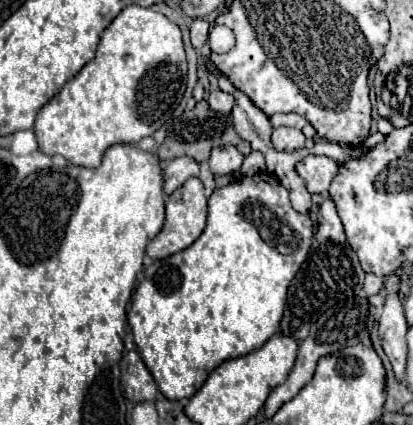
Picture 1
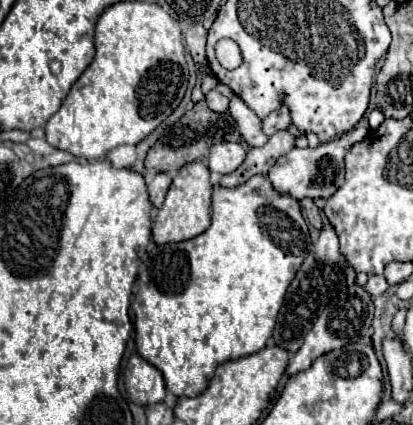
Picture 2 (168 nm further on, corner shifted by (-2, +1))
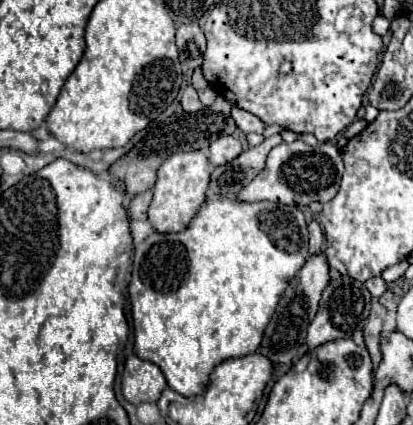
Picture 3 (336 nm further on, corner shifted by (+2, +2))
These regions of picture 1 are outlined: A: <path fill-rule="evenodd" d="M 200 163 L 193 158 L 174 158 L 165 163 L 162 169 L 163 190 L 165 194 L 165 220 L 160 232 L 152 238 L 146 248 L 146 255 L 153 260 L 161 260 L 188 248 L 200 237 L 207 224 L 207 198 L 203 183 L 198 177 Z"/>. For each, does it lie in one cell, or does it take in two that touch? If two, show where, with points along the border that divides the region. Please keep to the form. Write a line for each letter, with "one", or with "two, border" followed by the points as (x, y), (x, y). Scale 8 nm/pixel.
A: two, border (197, 177), (195, 175), (188, 177), (166, 197)

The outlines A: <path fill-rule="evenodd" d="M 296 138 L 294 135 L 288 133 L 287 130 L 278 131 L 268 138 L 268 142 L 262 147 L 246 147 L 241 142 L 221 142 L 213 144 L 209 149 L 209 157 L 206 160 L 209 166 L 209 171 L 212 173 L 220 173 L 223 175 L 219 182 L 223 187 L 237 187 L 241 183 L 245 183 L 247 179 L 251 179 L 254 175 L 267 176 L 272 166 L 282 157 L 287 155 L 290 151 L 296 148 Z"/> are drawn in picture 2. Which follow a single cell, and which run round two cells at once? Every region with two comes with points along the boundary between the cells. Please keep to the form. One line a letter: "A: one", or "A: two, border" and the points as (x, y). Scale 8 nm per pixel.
A: two, border (246, 147), (241, 164), (235, 170), (223, 176)

